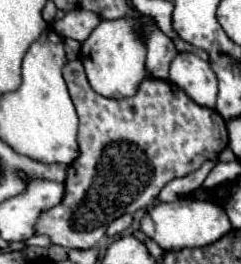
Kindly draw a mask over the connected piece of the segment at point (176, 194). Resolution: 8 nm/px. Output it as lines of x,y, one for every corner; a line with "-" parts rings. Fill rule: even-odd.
207,160
199,170
187,174
185,178
175,178
175,180
171,180
171,182
161,190
159,200
161,200
161,202
173,202
173,200
179,200
179,198
191,194
195,188
199,188
199,186
205,182
207,174
215,168
215,164
217,164
215,160

